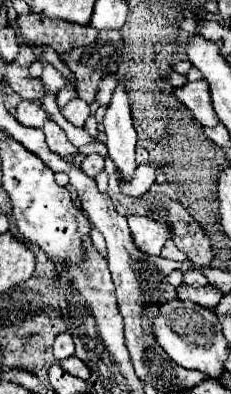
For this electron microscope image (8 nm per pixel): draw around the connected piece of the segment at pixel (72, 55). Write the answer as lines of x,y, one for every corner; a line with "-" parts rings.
100,30
92,46
76,48
64,54
64,62
74,72
76,90
88,104
96,102
96,90
104,74
116,74
124,56
124,40
120,30

